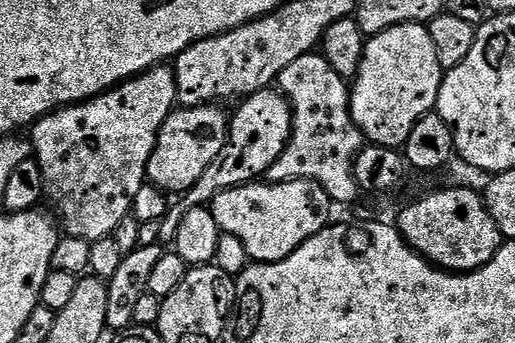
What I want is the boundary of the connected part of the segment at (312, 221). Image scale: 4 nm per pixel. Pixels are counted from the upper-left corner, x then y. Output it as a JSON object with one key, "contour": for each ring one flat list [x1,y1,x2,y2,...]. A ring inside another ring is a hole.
{"contour":[[288,180,278,184,254,182,235,186,220,192,211,207,222,232,235,234,235,238,247,246,250,261,258,264,274,264,287,258,299,250,303,242,331,223,329,195,314,180]]}

